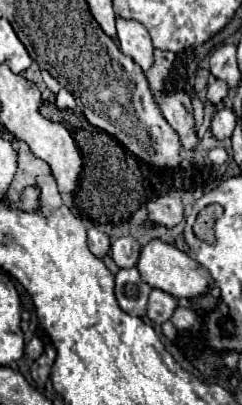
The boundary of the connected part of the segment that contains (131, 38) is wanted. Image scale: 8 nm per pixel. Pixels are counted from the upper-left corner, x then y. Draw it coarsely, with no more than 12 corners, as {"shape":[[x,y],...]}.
{"shape":[[117,17],[119,49],[147,73],[155,47],[141,23]]}

